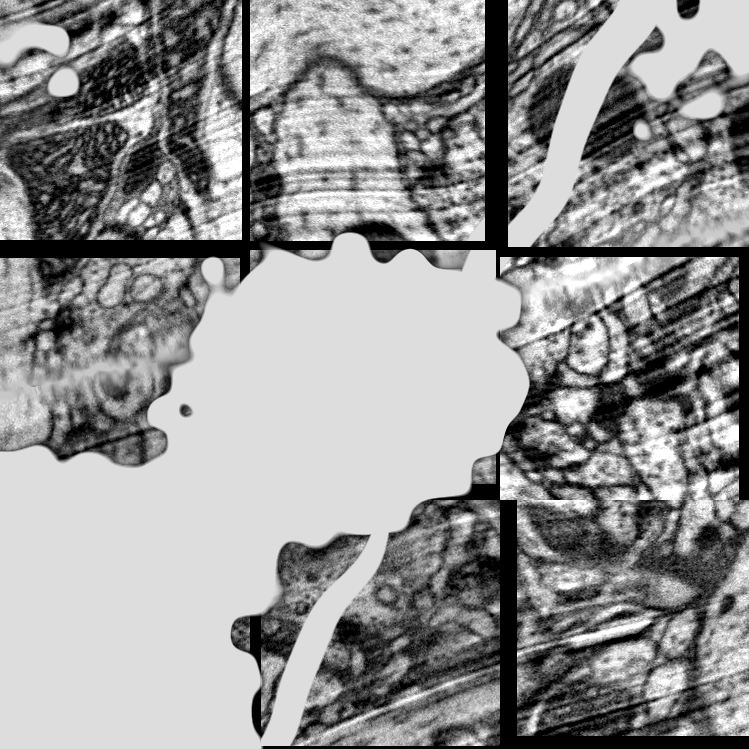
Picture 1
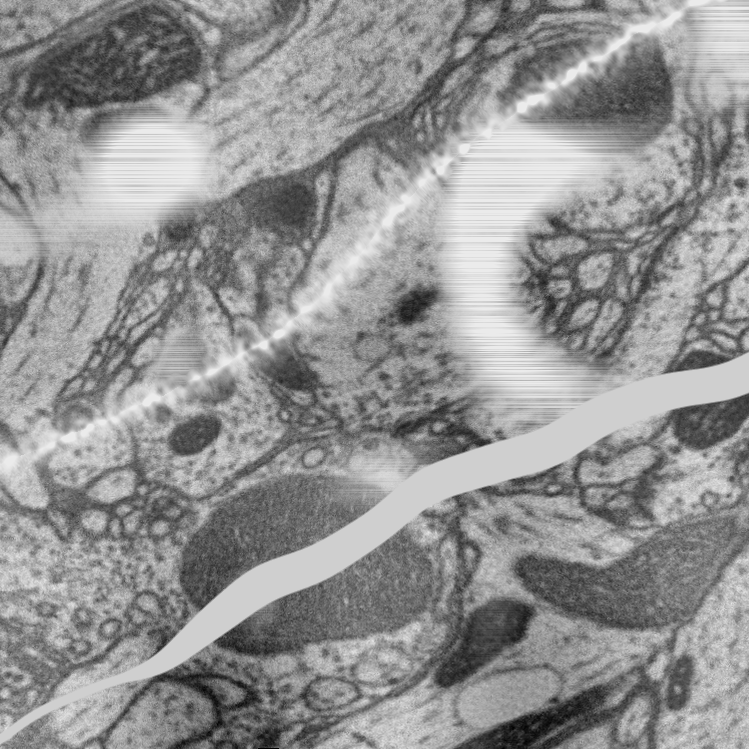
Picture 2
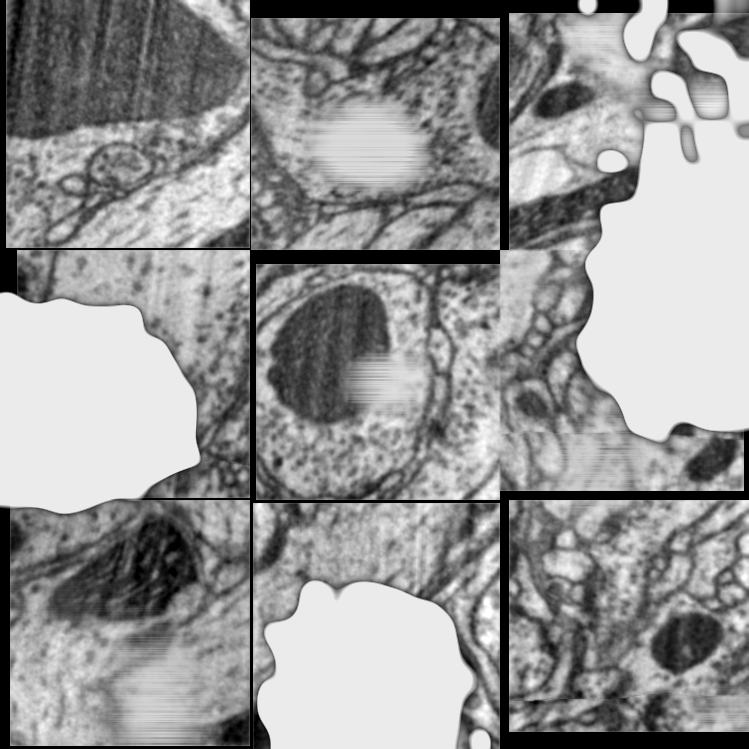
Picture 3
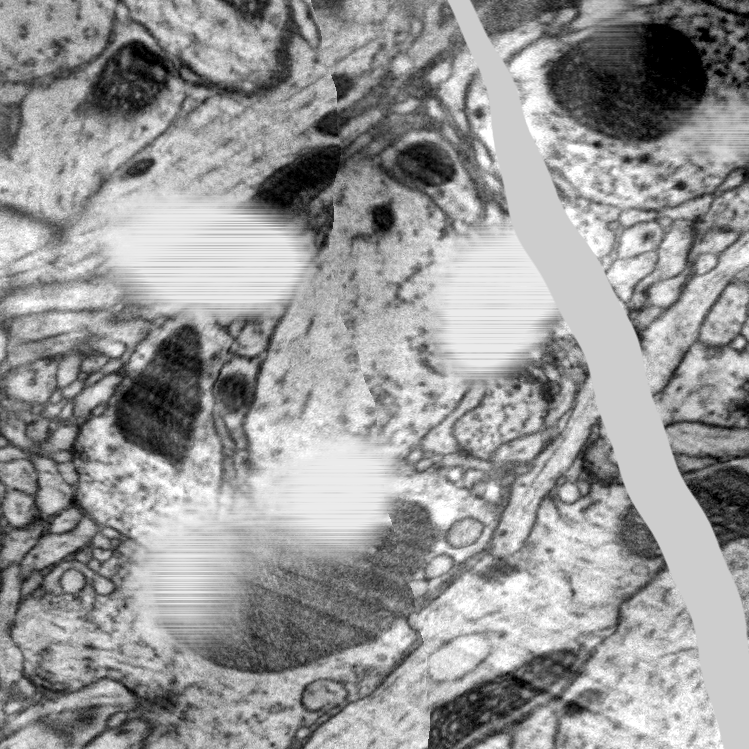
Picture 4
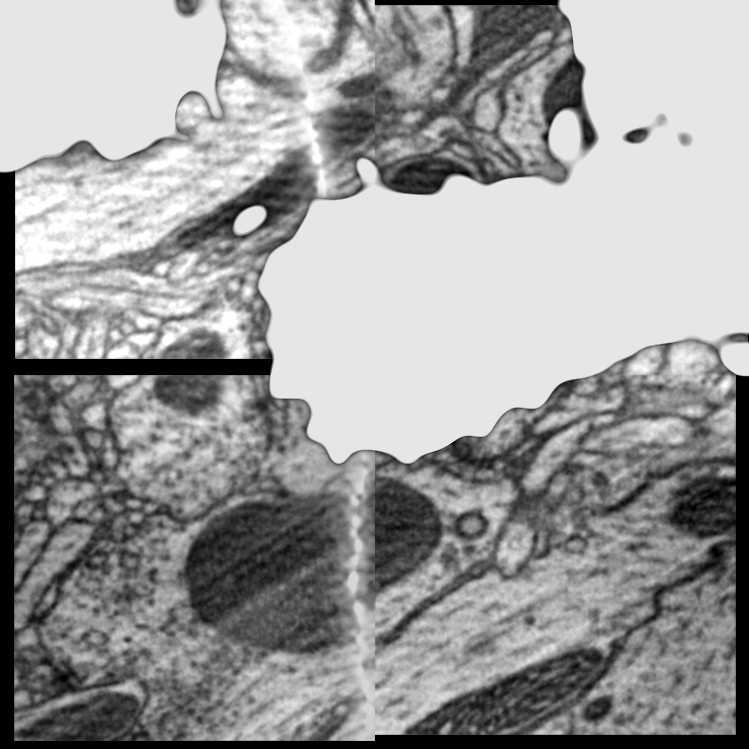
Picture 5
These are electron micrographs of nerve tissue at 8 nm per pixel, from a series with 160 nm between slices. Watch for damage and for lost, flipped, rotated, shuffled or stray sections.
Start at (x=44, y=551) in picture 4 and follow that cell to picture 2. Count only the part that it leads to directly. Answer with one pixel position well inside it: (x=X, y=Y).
(x=120, y=487)

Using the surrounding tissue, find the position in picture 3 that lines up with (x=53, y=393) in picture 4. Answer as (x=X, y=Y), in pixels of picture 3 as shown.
(x=522, y=331)

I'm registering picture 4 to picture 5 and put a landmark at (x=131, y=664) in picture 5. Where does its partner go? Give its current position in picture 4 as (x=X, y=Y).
(x=110, y=668)

